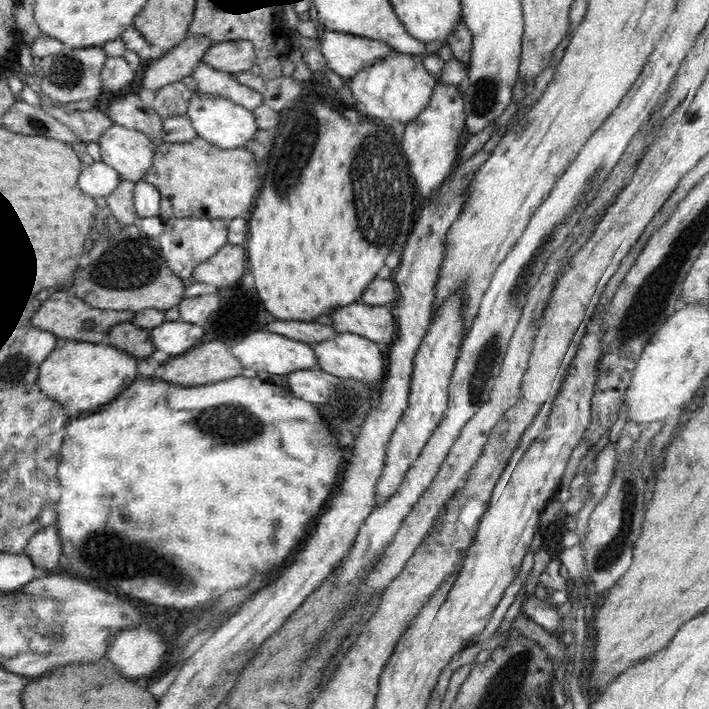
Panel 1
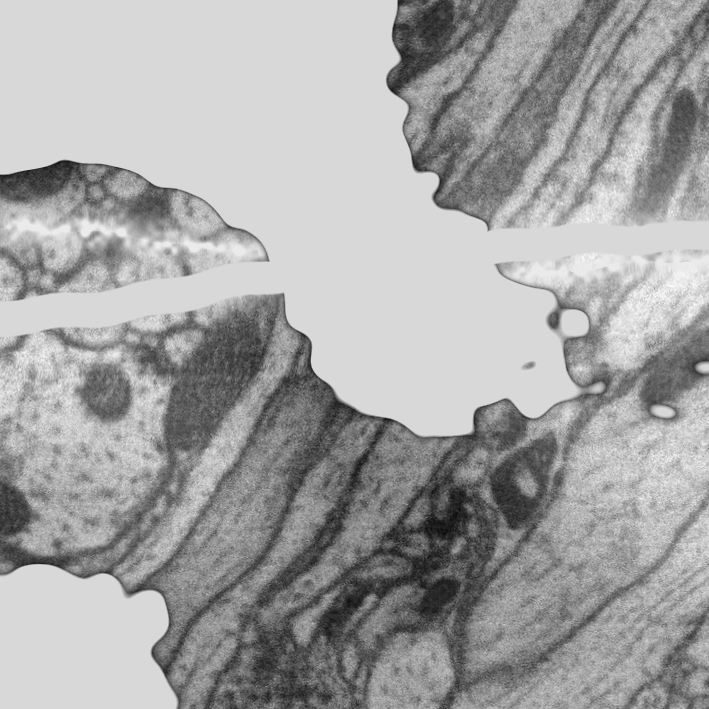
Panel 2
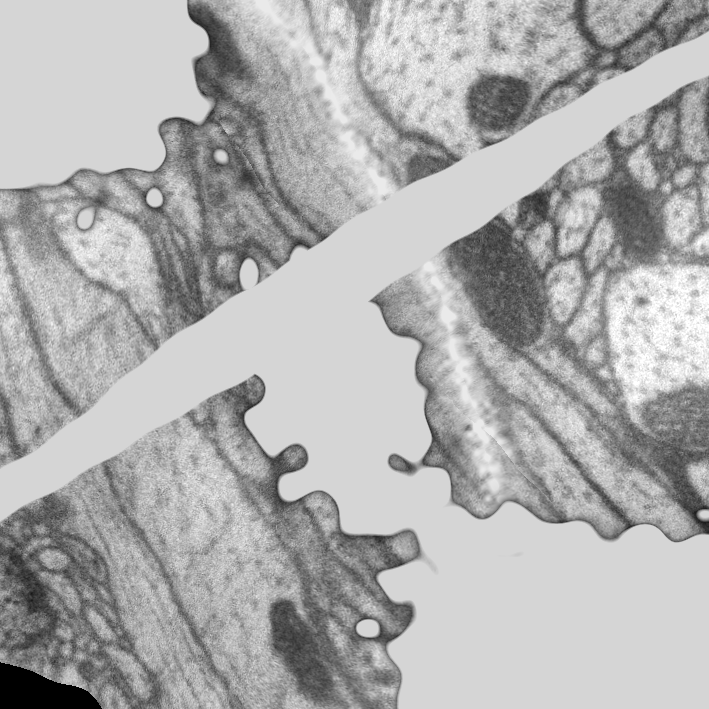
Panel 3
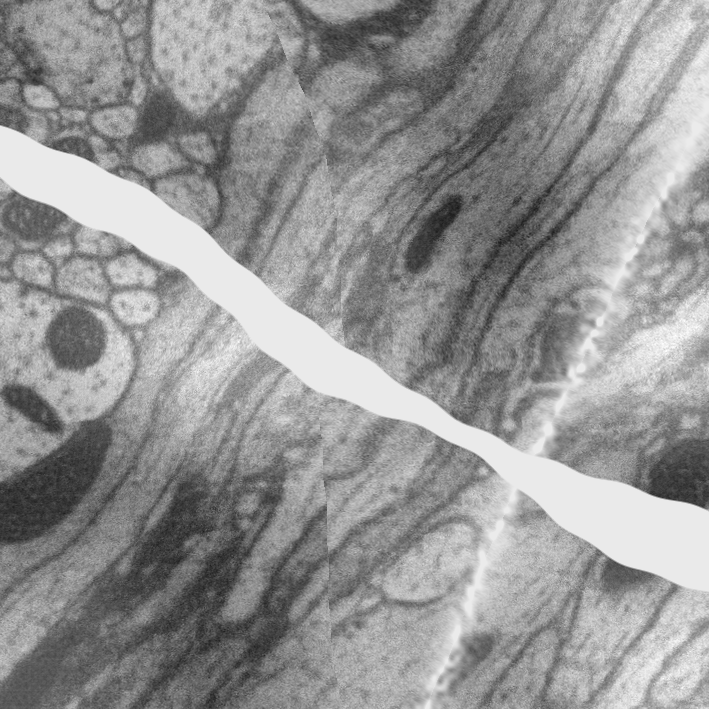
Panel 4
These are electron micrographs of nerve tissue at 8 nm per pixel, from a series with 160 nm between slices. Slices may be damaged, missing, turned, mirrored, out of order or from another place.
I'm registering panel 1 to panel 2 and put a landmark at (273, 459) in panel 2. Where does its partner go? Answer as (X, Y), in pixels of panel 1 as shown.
(412, 485)

